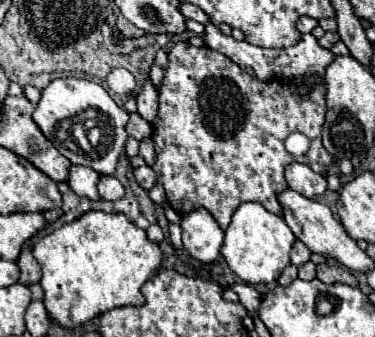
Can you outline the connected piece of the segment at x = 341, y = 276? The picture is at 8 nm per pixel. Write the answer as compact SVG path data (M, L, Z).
M324 263L324 265L318 265L316 269L318 269L316 277L320 281L324 281L324 283L346 283L346 285L352 285L352 287L358 285L356 277L342 265L328 265L328 263Z

